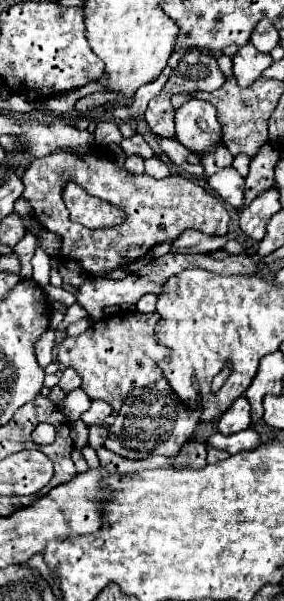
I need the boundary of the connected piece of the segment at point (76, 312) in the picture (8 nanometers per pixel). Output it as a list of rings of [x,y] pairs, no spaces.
[[[76,302],[75,304],[67,308],[65,315],[64,315],[64,320],[59,325],[57,330],[65,331],[69,325],[71,325],[72,323],[86,316],[87,316],[87,313],[84,310],[84,308]]]

